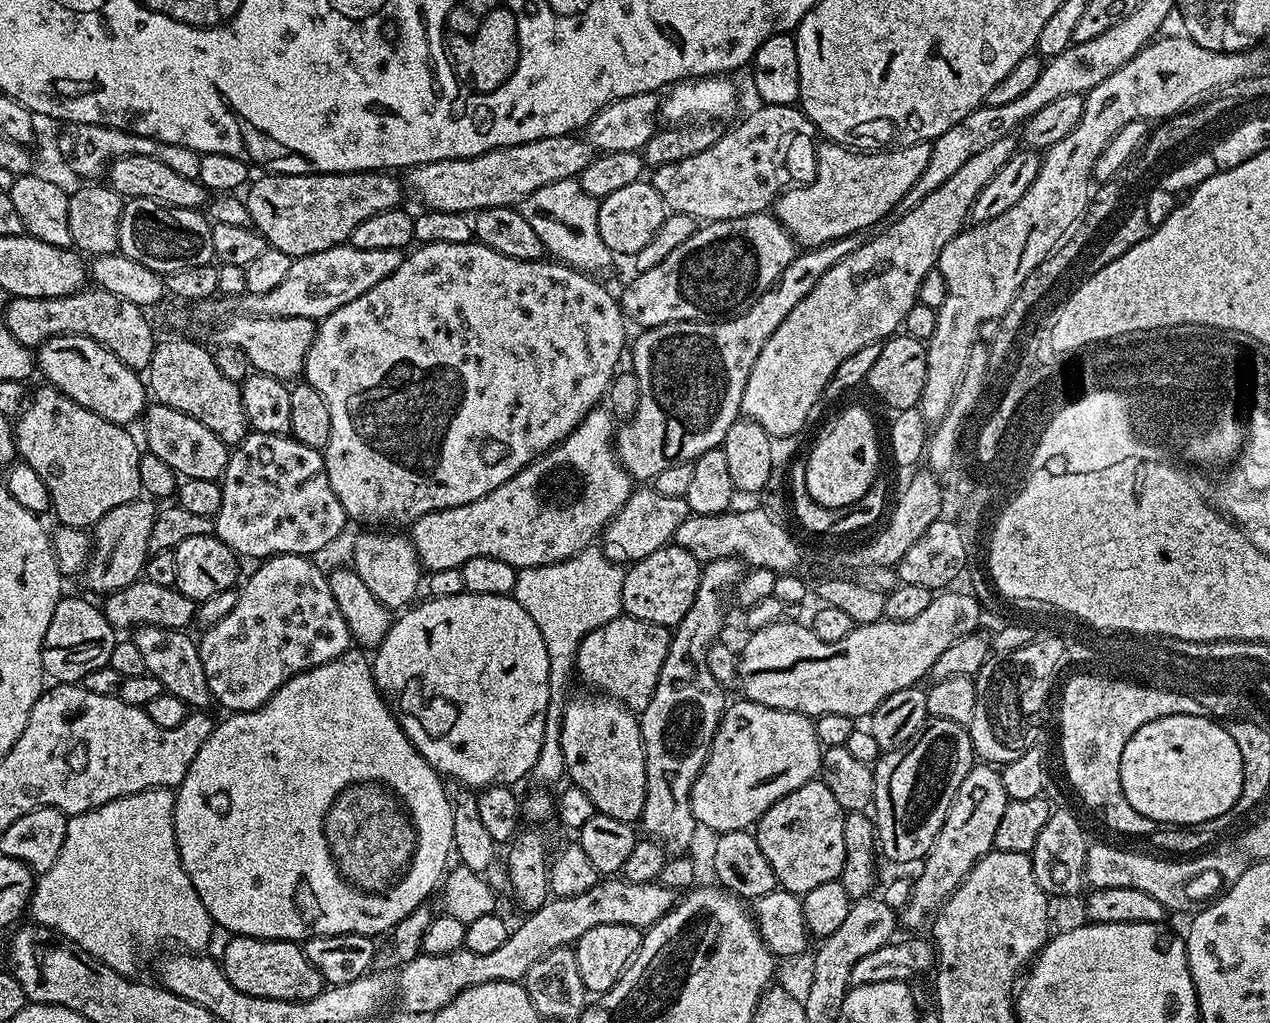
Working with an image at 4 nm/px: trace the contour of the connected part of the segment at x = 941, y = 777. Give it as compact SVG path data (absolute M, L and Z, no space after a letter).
M929 719L903 751L888 750L881 755L874 765L872 808L878 848L883 859L885 856L896 864L923 861L930 846L934 846L934 838L938 838L938 830L942 830L942 822L946 822L946 814L954 802L954 794L958 794L958 786L962 786L962 778L966 778L973 766L972 739L967 727L949 720Z

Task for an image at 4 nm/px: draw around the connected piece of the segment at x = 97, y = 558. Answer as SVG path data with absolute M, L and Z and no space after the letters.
M137 498L122 506L114 506L110 514L106 514L94 525L94 543L92 557L84 567L82 581L92 592L107 594L116 592L141 579L144 565L150 555L150 530L154 530L154 518L158 504L152 498Z

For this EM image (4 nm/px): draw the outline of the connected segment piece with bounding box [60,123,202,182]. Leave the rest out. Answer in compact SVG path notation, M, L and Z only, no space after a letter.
M65 123L61 128L64 129L60 132L60 156L64 159L65 166L74 175L81 176L81 181L99 181L107 173L108 166L112 161L123 156L133 156L134 154L142 154L146 158L158 158L158 162L170 166L170 170L175 170L177 174L182 174L182 178L190 178L191 180L198 181L198 169L202 167L202 162L200 161L201 153L190 150L186 146L174 146L170 142L152 140L148 136L135 136L133 132L124 132L120 128L111 128L110 126L102 126L101 124Z

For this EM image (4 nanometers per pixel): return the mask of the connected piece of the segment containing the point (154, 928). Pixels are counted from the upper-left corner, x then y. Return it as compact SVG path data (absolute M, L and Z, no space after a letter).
M148 788L138 794L123 796L117 800L111 800L89 812L83 812L77 816L68 817L66 826L66 842L62 842L62 850L58 850L58 858L54 858L54 866L50 870L39 873L32 889L32 902L30 905L30 916L41 928L49 928L51 932L57 932L59 936L66 937L74 942L82 950L86 950L91 956L97 956L106 966L110 966L118 974L129 978L137 975L143 964L148 964L161 950L168 950L175 946L180 950L187 950L193 954L199 953L212 940L212 928L214 921L212 915L202 906L202 898L198 898L198 890L190 882L186 870L180 861L176 835L174 834L174 806L176 805L176 793L170 788Z

